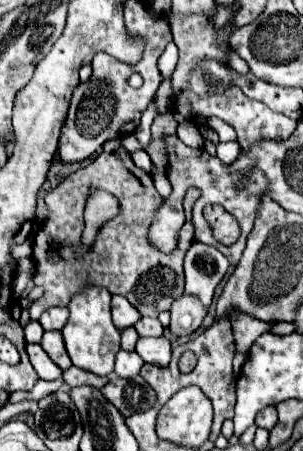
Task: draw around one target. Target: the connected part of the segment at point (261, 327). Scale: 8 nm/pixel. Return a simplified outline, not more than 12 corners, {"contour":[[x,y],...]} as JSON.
{"contour":[[235,312],[235,360],[233,374],[237,378],[247,348],[271,326]]}

